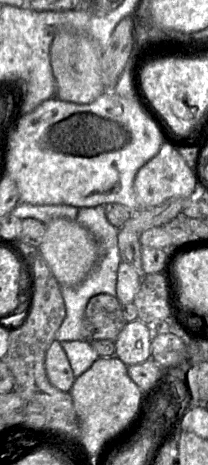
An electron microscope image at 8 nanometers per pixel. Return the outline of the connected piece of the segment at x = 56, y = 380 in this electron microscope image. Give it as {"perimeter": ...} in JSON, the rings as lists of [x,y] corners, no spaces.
{"perimeter":[[[54,340],[47,349],[45,369],[47,377],[53,386],[61,391],[70,392],[76,377],[58,340]]]}

